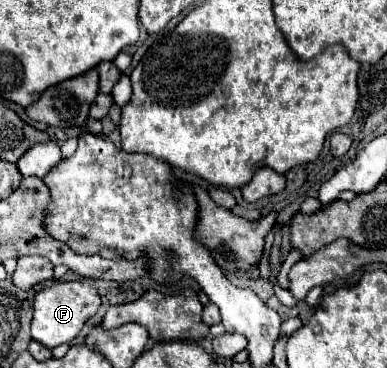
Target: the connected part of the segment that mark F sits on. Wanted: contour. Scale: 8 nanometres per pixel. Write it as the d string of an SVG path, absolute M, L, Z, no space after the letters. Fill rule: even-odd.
M62 281L40 291L34 297L34 319L32 319L32 339L54 349L62 343L70 343L84 327L84 323L96 315L100 307L100 293L86 281Z

